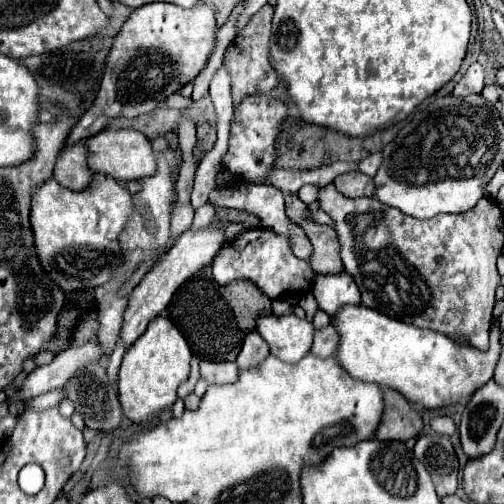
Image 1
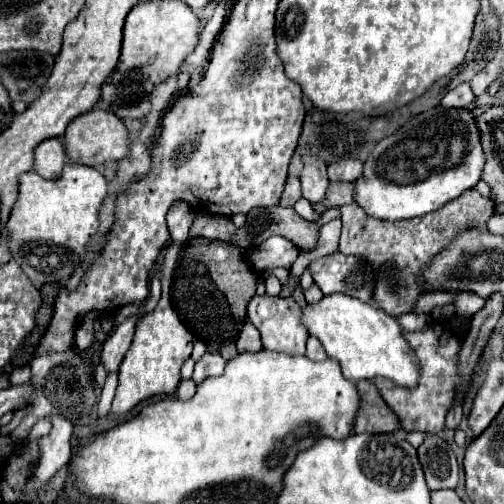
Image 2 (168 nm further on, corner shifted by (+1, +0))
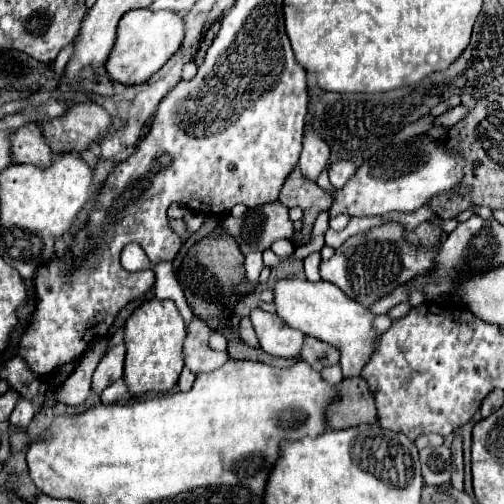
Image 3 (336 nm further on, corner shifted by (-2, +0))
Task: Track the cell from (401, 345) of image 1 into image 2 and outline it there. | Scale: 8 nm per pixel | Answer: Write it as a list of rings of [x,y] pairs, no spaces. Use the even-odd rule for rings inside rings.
[[[328,295],[316,305],[302,309],[304,325],[310,335],[318,337],[330,359],[336,359],[348,381],[372,381],[376,377],[390,379],[392,383],[414,389],[420,379],[420,361],[416,351],[406,341],[396,317],[372,307],[370,303],[356,301],[348,295]]]

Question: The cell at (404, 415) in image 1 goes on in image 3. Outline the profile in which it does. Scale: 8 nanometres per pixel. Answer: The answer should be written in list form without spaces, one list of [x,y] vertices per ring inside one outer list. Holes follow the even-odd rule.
[[[361,377],[343,379],[335,387],[335,391],[337,397],[327,405],[325,411],[327,429],[347,429],[377,421],[375,401],[367,389],[367,381],[363,381]]]

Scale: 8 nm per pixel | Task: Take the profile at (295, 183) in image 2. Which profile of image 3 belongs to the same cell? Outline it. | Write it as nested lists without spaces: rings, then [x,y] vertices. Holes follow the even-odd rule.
[[[295,167],[291,171],[291,175],[285,179],[283,189],[279,191],[279,201],[285,207],[297,207],[299,205],[303,209],[303,229],[293,233],[293,237],[291,237],[291,241],[295,241],[299,245],[311,233],[315,217],[321,211],[331,207],[333,195],[325,193],[317,183],[309,181],[307,177],[303,177],[299,167]]]

